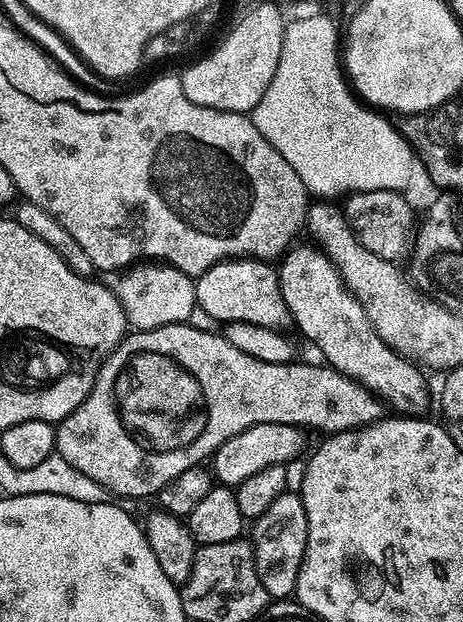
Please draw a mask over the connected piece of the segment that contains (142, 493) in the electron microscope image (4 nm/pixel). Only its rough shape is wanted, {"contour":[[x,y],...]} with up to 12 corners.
{"contour":[[127,334],[54,432],[141,501],[252,425],[377,423],[334,367]]}

